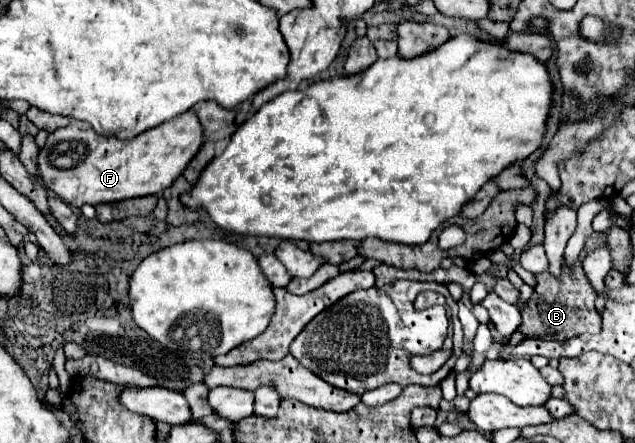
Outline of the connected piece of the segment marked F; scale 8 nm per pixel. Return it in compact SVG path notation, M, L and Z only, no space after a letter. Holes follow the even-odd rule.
M193 110L135 136L135 140L111 140L99 136L89 124L71 122L49 134L45 148L39 152L39 178L73 208L151 194L161 196L183 174L201 146L203 130ZM59 158L67 158L67 166L59 166Z

